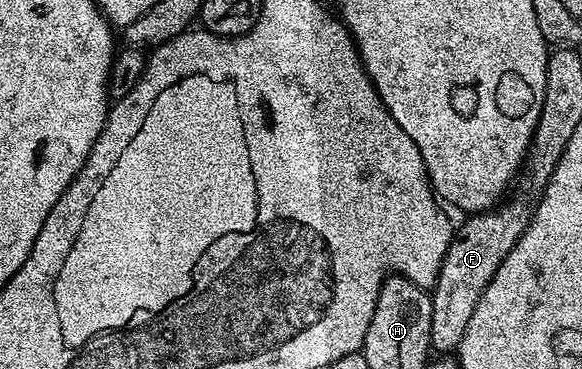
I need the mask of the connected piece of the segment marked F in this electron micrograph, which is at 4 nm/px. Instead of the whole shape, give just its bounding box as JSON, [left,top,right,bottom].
[430,199,532,353]

